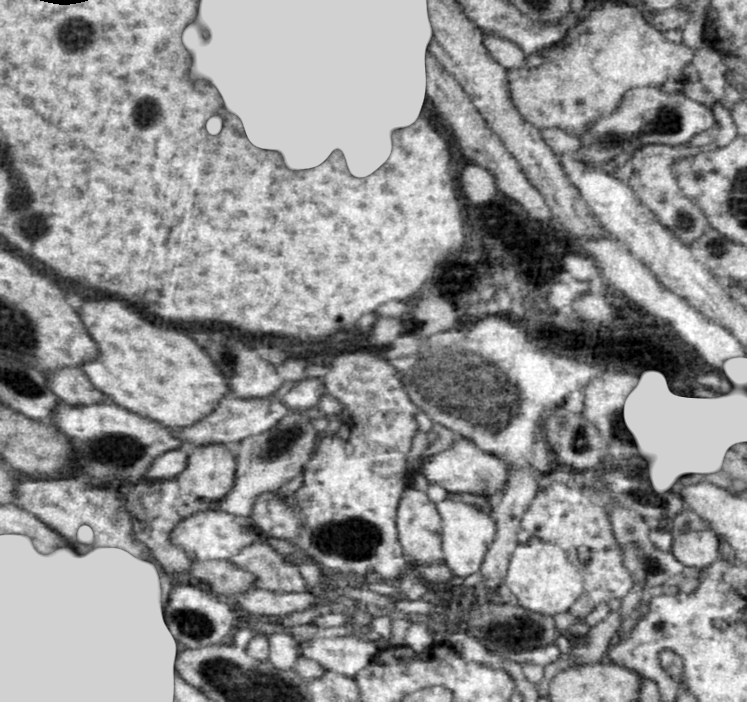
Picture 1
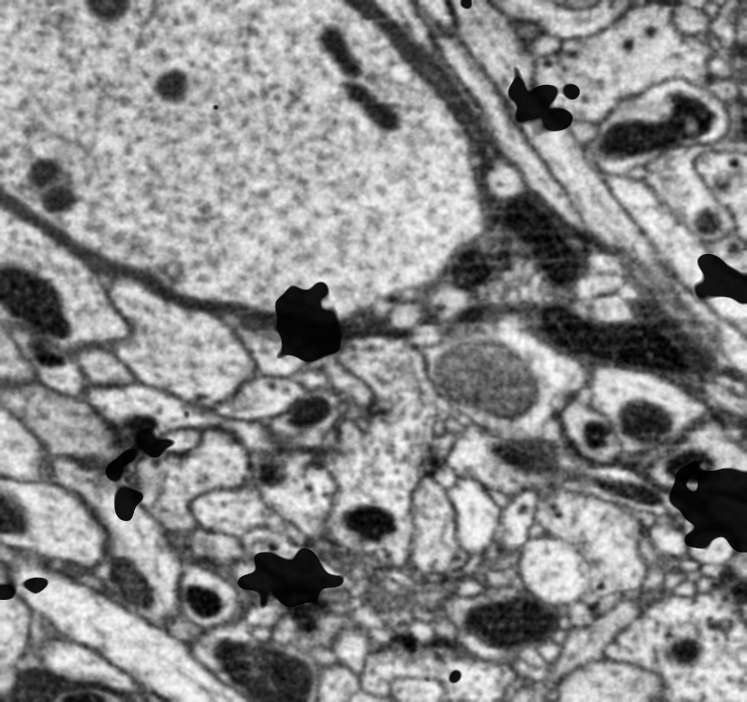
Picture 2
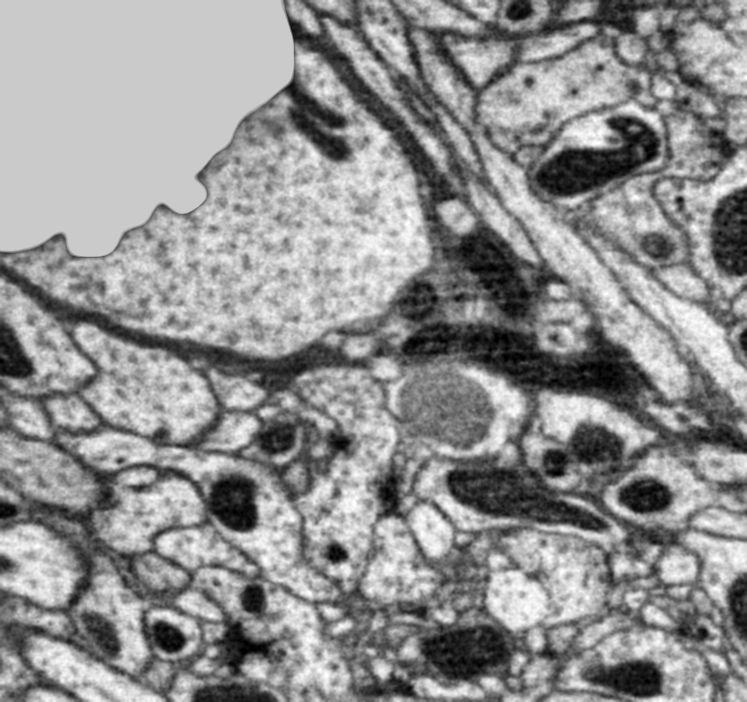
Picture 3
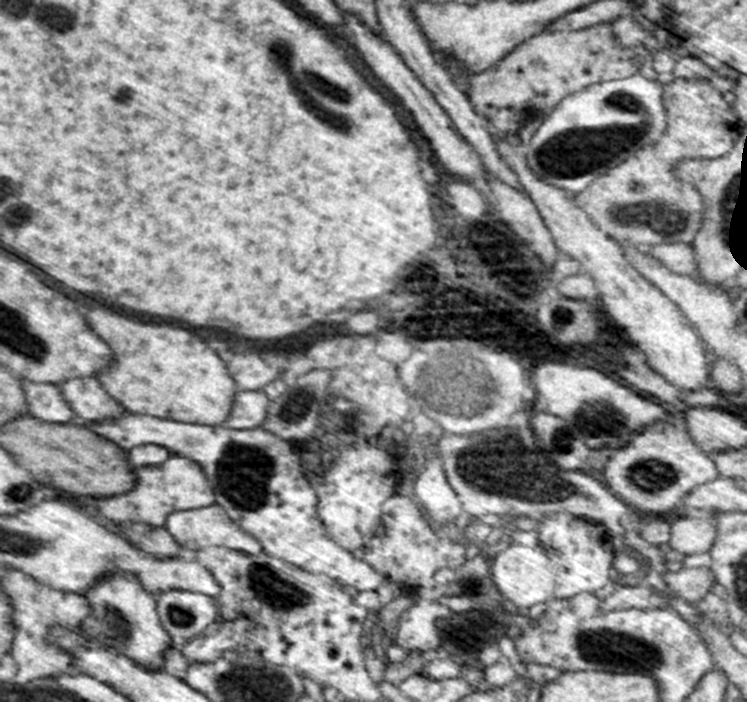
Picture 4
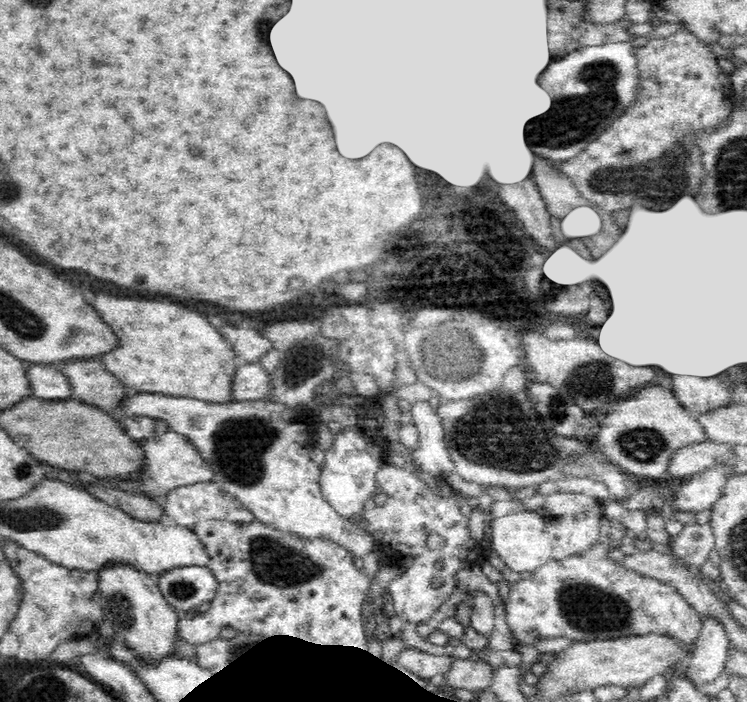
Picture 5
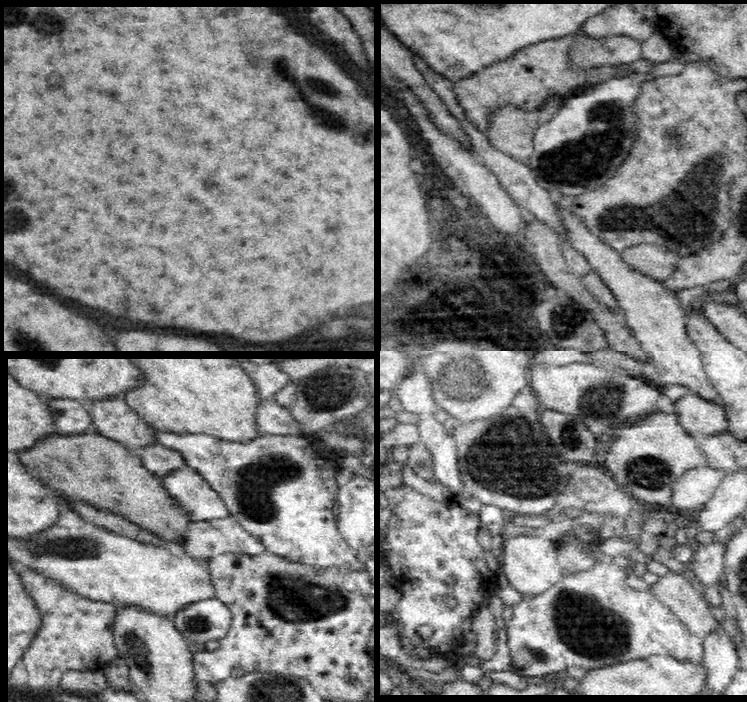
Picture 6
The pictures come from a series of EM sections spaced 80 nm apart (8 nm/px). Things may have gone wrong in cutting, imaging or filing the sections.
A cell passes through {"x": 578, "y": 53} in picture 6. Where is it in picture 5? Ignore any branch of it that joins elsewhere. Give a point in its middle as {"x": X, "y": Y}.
{"x": 607, "y": 9}

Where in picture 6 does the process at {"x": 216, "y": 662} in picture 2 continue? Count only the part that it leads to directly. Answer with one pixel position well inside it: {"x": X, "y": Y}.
{"x": 284, "y": 701}

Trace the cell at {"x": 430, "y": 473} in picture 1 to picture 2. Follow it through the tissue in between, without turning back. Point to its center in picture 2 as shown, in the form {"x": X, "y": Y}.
{"x": 514, "y": 467}

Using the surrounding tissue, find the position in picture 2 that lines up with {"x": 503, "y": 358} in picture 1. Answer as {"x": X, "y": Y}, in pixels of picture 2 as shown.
{"x": 522, "y": 350}

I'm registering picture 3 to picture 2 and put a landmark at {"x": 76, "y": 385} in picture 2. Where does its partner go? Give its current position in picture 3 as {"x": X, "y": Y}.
{"x": 33, "y": 422}

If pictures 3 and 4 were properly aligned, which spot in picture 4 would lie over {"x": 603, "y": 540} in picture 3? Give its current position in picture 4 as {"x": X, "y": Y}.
{"x": 611, "y": 517}

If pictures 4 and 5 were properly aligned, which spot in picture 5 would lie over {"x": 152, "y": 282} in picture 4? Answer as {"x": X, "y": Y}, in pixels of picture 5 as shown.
{"x": 144, "y": 256}

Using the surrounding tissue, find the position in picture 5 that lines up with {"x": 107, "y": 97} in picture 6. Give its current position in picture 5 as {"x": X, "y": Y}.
{"x": 91, "y": 66}

